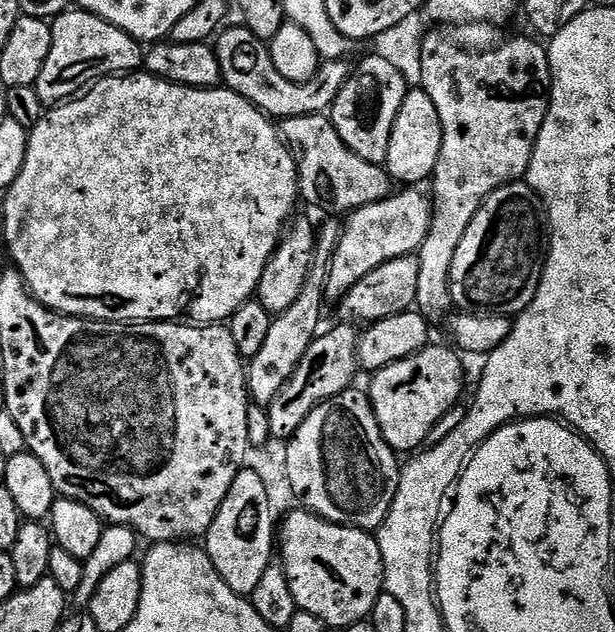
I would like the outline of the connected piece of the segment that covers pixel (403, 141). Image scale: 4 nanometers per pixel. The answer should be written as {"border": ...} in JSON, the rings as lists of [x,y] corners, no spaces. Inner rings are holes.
{"border":[[[423,88],[409,89],[406,100],[402,100],[402,108],[398,108],[394,132],[390,132],[386,163],[388,175],[396,184],[427,183],[438,164],[438,152],[442,152],[442,124],[438,120],[438,108],[434,108],[434,100],[426,96]]]}

